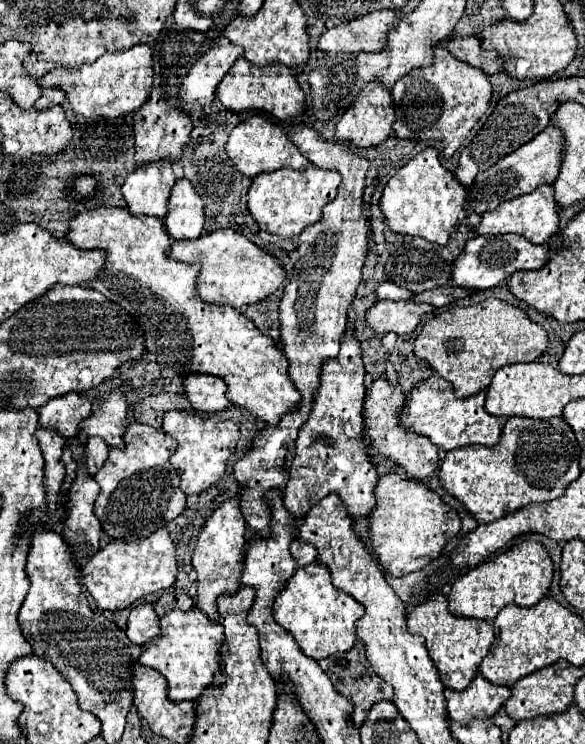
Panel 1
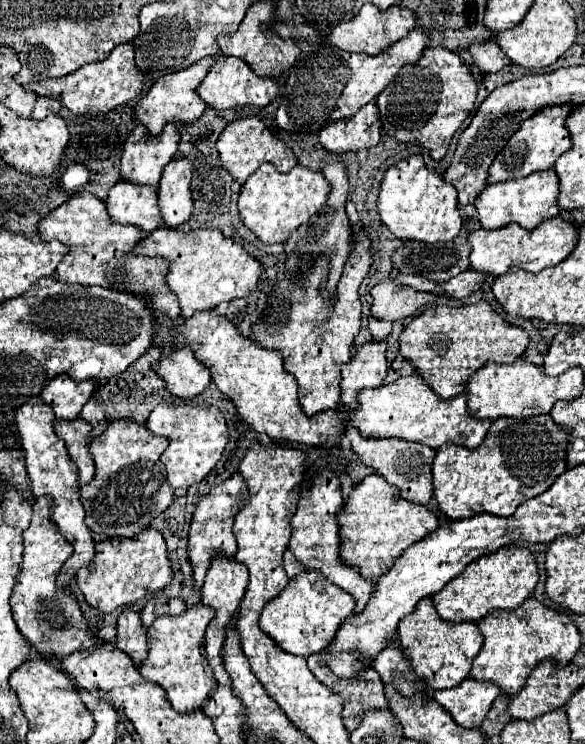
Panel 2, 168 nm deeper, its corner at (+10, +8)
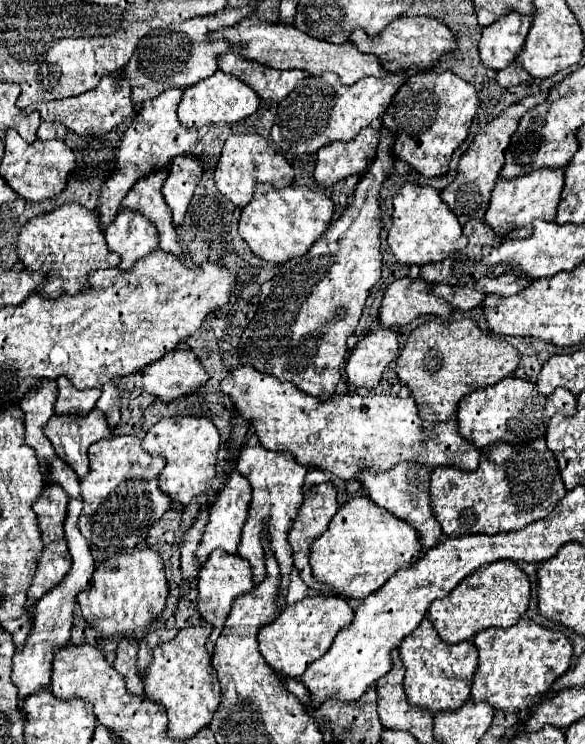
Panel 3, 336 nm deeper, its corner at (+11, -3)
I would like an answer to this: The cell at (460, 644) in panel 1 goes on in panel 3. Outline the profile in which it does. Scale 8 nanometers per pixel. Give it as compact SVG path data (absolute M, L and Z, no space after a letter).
M425 617L421 625L403 639L399 653L407 669L405 673L407 699L413 705L425 707L431 713L435 713L445 709L459 709L469 699L471 679L477 669L477 647L471 641L461 641L457 645L445 643L437 635L433 623Z

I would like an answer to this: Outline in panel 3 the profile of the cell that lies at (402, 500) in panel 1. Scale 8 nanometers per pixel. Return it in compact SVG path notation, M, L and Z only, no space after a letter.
M361 495L345 503L331 519L329 529L313 543L311 569L321 583L333 587L335 595L365 599L381 589L397 569L415 563L421 551L421 537L407 521L377 507L369 495Z

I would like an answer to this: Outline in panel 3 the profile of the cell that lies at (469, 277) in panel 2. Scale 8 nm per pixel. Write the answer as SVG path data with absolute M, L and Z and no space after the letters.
M505 273L499 277L481 277L475 281L475 289L483 293L495 293L495 295L515 295L521 289L529 285L529 279L517 279L513 273Z

